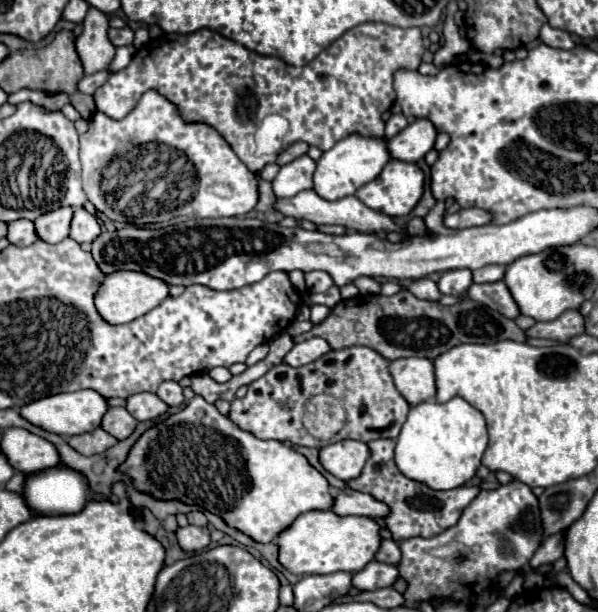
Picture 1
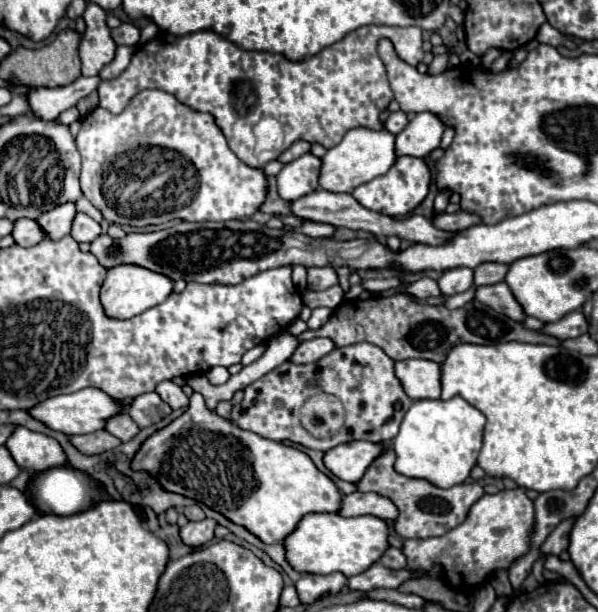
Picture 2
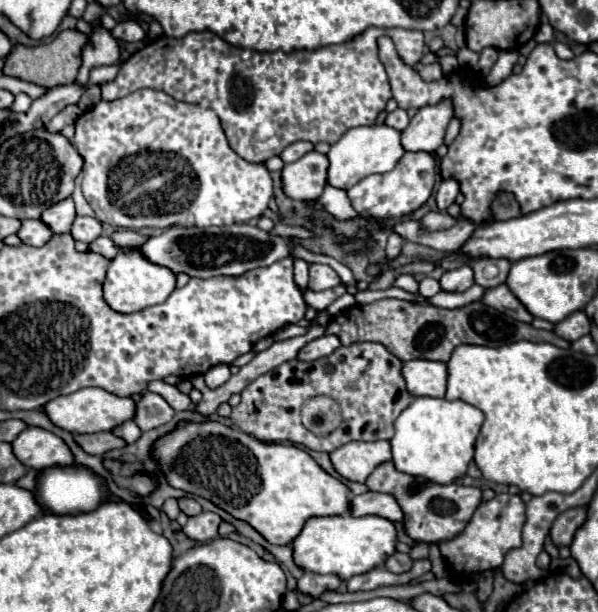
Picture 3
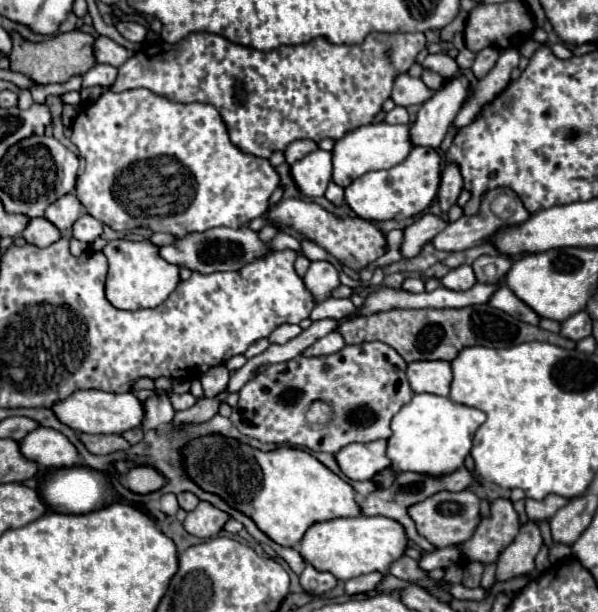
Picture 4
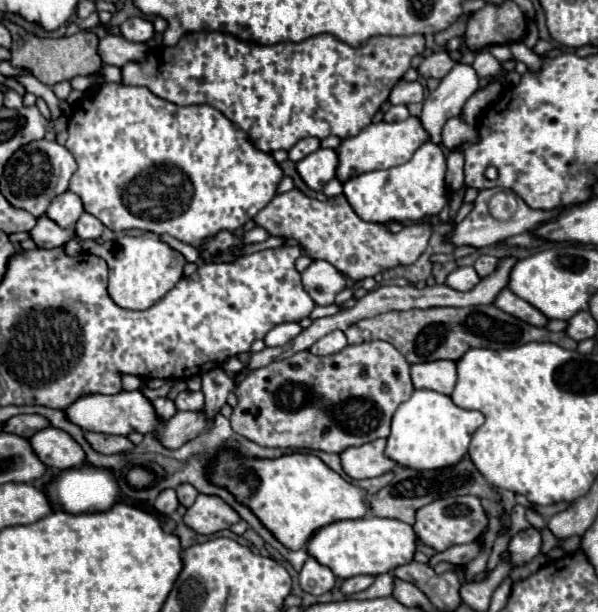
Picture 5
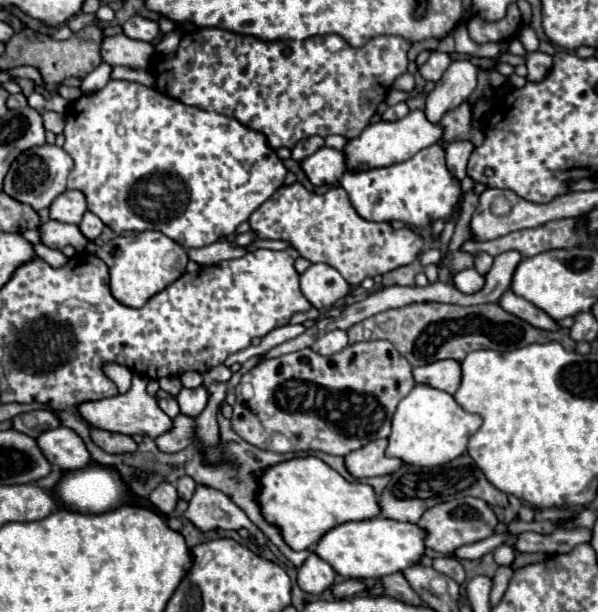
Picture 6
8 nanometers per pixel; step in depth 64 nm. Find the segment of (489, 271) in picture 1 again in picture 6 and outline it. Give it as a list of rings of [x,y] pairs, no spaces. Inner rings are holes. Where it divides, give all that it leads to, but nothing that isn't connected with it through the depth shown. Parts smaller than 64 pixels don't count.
[[[480,252],[480,254],[476,254],[476,260],[474,260],[474,268],[484,276],[490,268],[492,268],[492,262],[494,262],[494,258],[490,256],[490,254],[486,254],[486,252]]]

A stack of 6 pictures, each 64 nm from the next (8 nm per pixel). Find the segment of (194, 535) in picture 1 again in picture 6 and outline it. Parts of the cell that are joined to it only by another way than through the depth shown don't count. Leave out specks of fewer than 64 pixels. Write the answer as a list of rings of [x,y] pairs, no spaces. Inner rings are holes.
[[[204,484],[196,486],[184,516],[202,532],[210,532],[216,528],[224,530],[246,528],[256,538],[258,546],[266,546],[268,542],[268,538],[248,520],[248,516],[226,494]]]

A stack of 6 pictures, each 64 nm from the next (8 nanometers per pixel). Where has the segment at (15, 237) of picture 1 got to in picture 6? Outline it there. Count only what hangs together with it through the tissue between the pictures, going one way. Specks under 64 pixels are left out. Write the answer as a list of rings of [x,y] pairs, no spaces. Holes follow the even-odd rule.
[[[48,220],[40,226],[42,232],[42,244],[54,250],[62,250],[64,246],[74,246],[76,252],[84,252],[88,238],[80,232],[76,224],[64,224],[56,220]]]

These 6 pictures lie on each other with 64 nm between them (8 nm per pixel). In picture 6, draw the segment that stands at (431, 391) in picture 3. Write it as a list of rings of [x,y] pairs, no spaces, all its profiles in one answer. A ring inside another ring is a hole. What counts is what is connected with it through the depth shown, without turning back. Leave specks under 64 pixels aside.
[[[438,360],[426,366],[414,368],[414,380],[418,384],[428,384],[448,394],[454,394],[460,386],[460,362],[456,360]]]

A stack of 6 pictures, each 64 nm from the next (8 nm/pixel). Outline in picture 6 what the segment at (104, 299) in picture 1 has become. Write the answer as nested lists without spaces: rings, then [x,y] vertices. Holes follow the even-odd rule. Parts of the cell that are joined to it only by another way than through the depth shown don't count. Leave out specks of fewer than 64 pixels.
[[[140,232],[132,236],[116,236],[104,246],[88,242],[88,252],[96,254],[110,268],[110,290],[114,298],[126,306],[140,308],[148,298],[164,290],[168,284],[178,280],[186,272],[188,252],[162,232]]]

